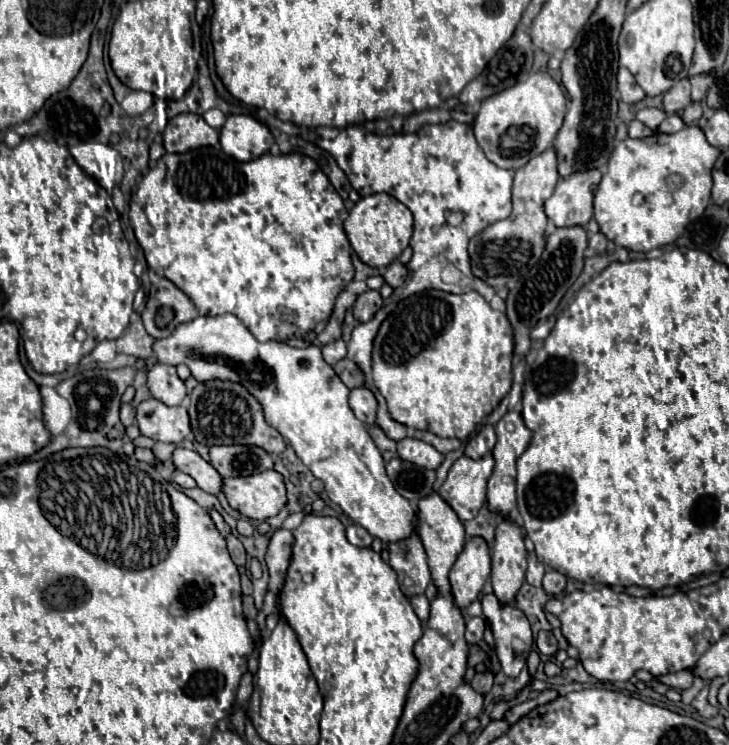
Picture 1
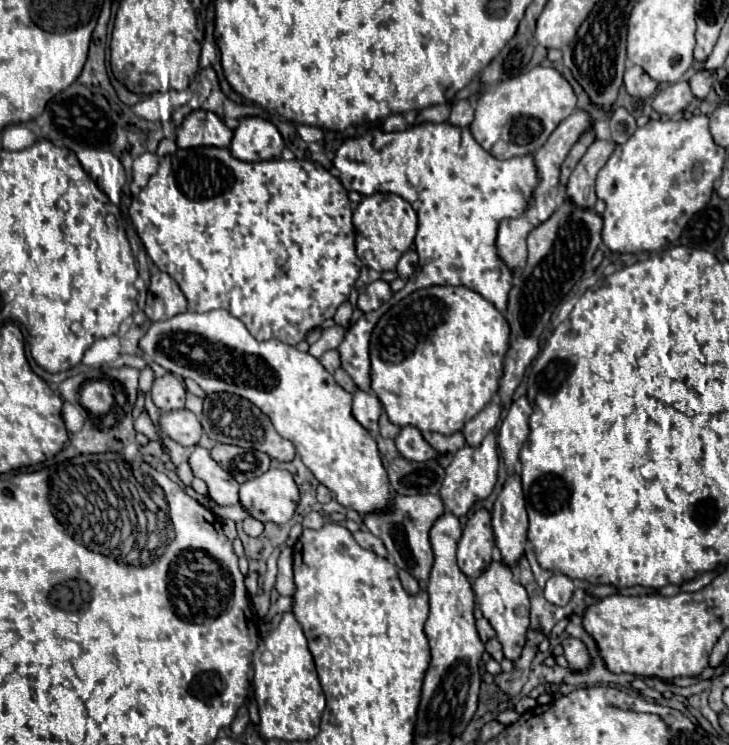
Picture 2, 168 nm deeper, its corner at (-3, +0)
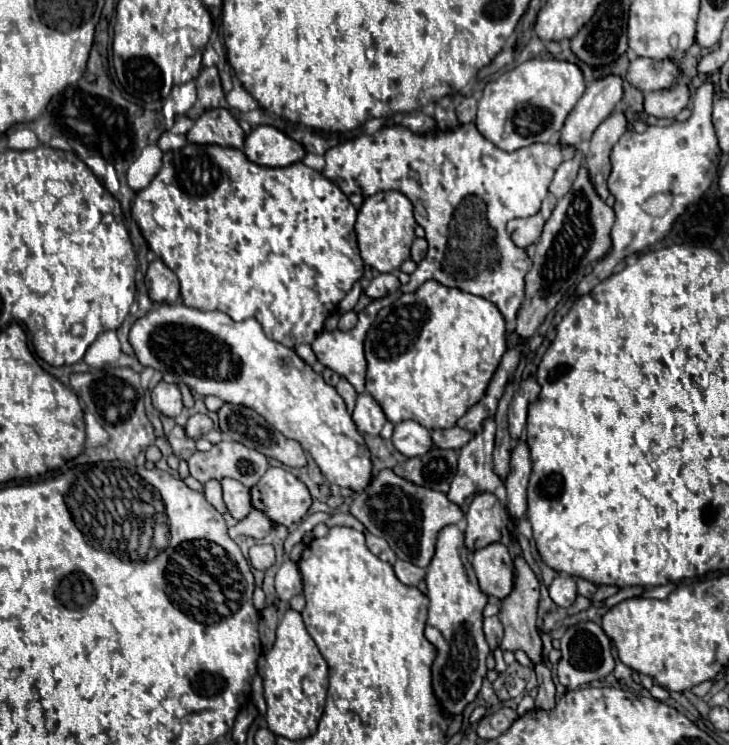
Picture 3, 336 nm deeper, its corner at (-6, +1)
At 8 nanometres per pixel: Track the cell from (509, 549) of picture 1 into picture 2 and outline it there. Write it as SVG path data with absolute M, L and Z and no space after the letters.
M508 476L502 492L498 494L492 510L492 528L496 544L502 552L506 564L516 564L524 554L526 534L528 534L528 516L524 508L520 476Z

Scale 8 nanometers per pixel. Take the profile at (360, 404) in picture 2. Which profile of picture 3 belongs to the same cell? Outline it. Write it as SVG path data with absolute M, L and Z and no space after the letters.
M361 393L357 397L357 405L355 405L355 411L353 411L353 421L355 421L355 425L361 433L379 435L387 417L385 417L381 405L369 393Z

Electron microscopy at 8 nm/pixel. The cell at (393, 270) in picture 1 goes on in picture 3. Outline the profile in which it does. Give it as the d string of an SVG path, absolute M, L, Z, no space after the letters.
M415 239L413 247L411 247L411 259L415 263L419 263L425 257L425 253L427 253L427 241L425 239Z

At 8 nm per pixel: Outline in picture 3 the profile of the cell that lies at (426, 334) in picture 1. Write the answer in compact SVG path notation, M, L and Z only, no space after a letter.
M427 281L423 283L417 291L413 293L403 293L391 307L385 307L377 313L367 339L365 339L365 357L367 357L367 391L379 401L379 405L383 407L387 419L391 423L399 423L399 421L417 421L421 423L425 429L433 431L433 429L449 429L457 423L457 419L461 415L465 415L465 411L469 411L469 407L473 407L473 403L477 403L477 399L481 399L481 395L485 395L487 387L489 387L489 379L493 377L493 371L497 371L501 357L507 351L507 329L505 329L505 319L501 315L501 311L487 299L465 293L461 289L455 287L445 287L439 281Z

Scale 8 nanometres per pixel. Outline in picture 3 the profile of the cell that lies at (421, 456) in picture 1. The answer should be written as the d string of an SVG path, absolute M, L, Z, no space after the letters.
M401 421L395 425L393 445L405 457L421 457L431 449L433 441L429 431L417 421Z

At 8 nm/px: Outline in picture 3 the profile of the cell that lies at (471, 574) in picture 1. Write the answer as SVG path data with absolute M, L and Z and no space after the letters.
M479 493L469 505L465 529L465 547L469 553L501 541L501 529L507 525L503 503L491 493Z

